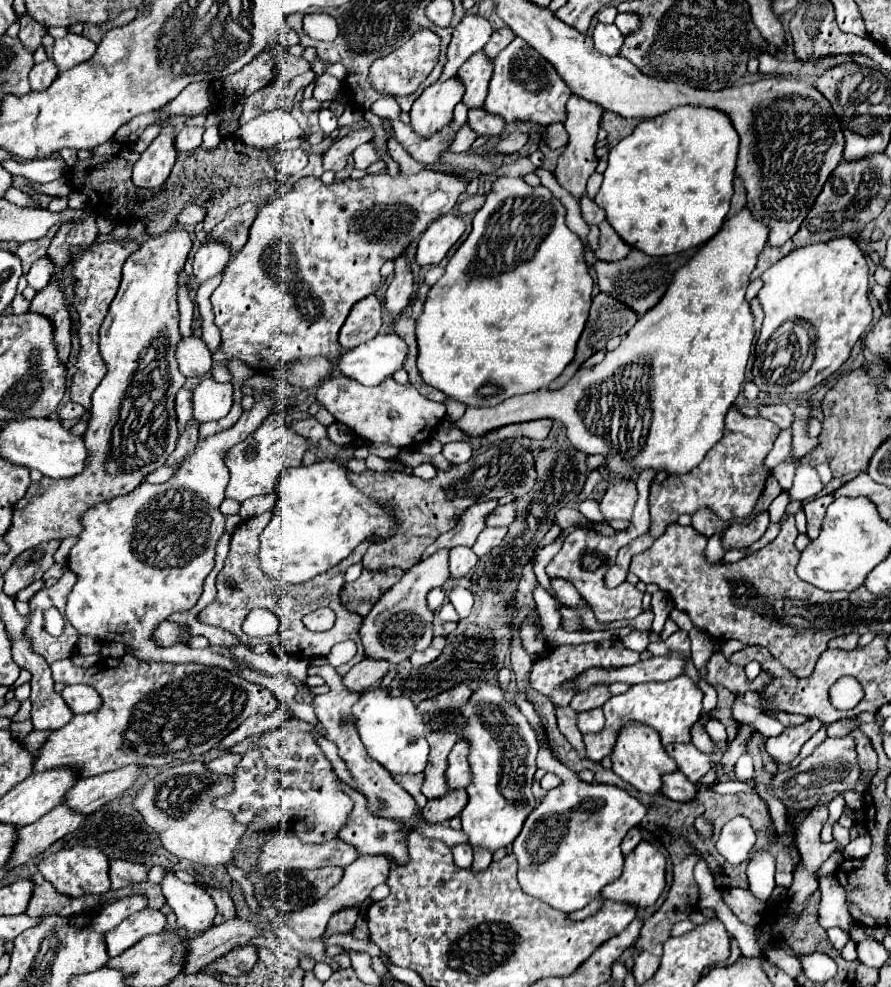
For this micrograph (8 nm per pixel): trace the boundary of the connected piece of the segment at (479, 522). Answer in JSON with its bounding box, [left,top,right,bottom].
[424,501,496,557]

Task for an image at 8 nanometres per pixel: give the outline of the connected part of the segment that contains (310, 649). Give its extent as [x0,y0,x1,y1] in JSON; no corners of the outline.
[198,511,370,675]

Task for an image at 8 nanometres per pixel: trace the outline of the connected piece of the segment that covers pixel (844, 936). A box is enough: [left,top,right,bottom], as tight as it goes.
[827,927,850,951]

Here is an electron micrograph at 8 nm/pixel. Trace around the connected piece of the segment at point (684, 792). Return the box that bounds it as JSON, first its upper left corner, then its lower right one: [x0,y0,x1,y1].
[664,771,698,803]

